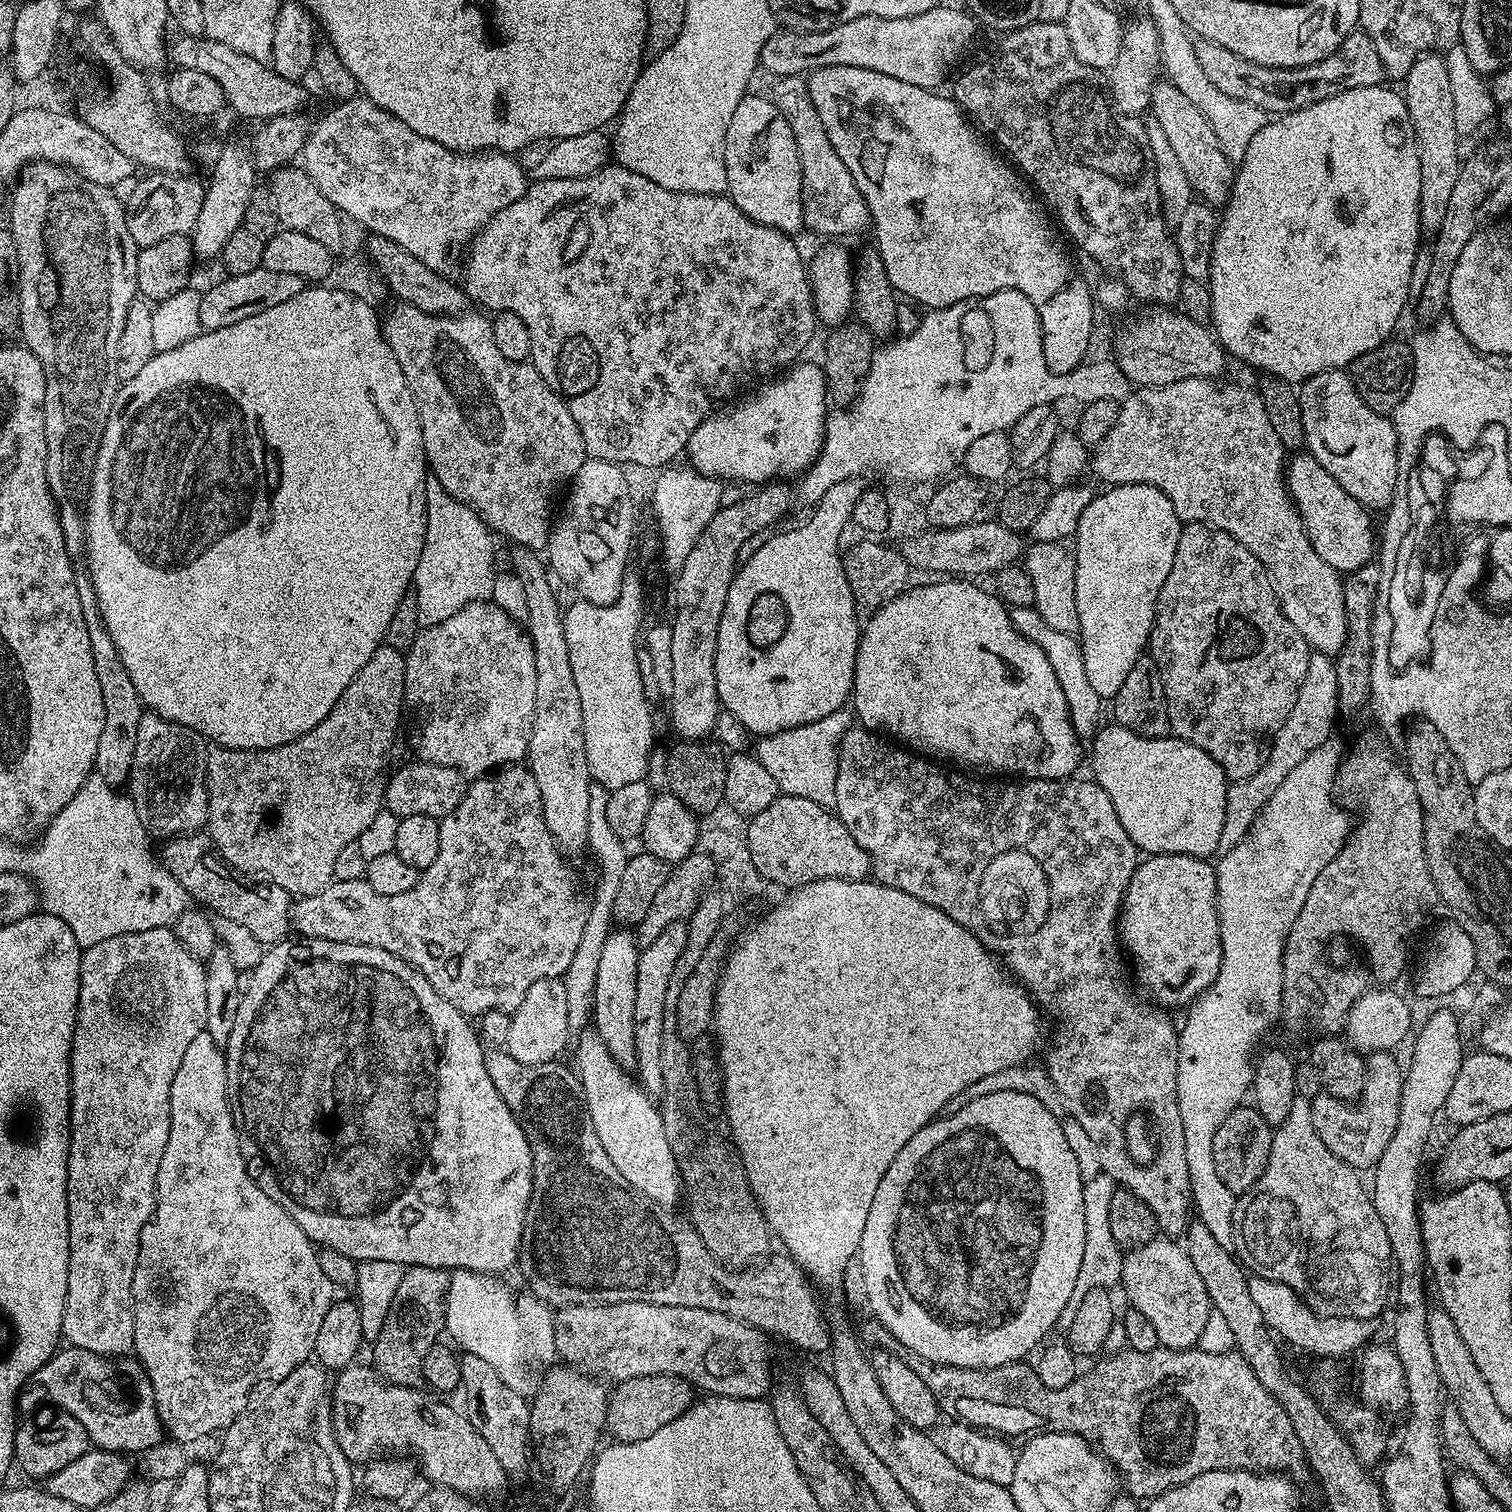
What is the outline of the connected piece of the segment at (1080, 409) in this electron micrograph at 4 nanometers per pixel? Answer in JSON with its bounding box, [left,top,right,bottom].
[993,284,1197,482]

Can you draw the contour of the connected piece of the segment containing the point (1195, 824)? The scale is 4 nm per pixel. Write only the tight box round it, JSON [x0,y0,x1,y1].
[1090,723,1229,858]

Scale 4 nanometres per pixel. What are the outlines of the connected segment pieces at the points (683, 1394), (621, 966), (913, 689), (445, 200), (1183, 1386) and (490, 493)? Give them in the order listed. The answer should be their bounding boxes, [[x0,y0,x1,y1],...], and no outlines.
[[607,1376,694,1444],[590,931,639,1066],[850,584,1082,780],[302,94,529,259],[926,1346,1302,1502],[382,303,586,550]]

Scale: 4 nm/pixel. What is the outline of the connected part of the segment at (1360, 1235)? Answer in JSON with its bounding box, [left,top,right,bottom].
[1232,1094,1393,1318]

